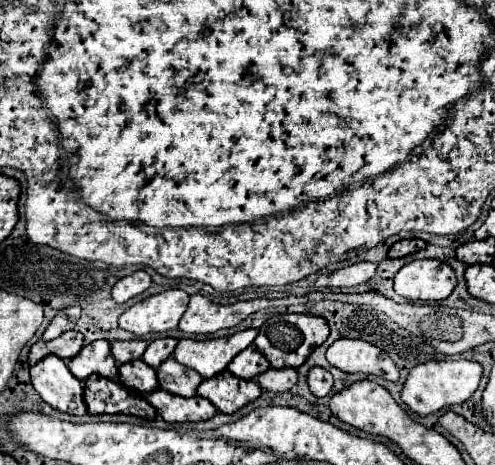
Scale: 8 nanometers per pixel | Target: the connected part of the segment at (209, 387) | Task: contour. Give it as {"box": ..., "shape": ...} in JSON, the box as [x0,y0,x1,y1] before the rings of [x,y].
{"box":[197,371,261,413],"shape":[[[223,371],[211,379],[205,379],[197,395],[209,399],[221,413],[235,413],[249,401],[255,401],[261,395],[261,389],[255,381],[239,379],[231,371]]]}

